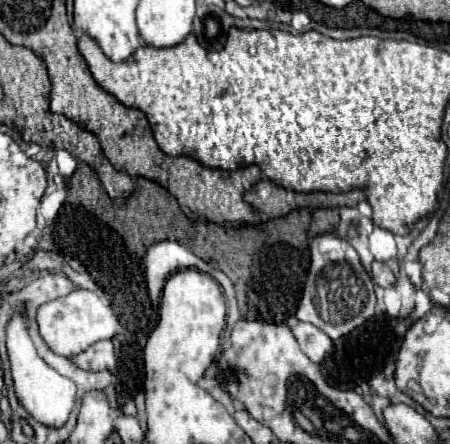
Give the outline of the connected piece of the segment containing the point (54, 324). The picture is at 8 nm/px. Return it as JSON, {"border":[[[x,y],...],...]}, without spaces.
{"border":[[[75,290],[63,298],[57,298],[53,302],[47,302],[37,312],[37,324],[39,332],[45,340],[45,344],[61,356],[75,356],[87,350],[91,344],[99,340],[109,340],[119,332],[119,320],[113,314],[111,301],[107,294],[99,295],[91,290]]]}

